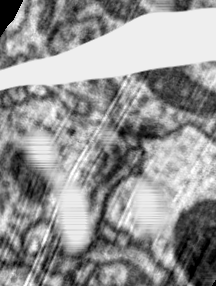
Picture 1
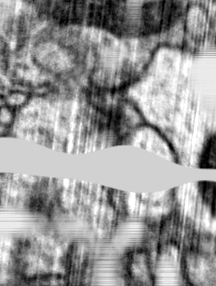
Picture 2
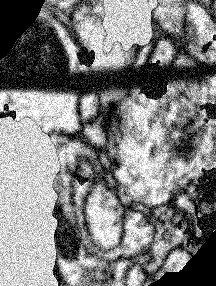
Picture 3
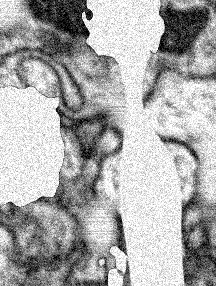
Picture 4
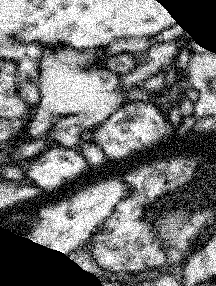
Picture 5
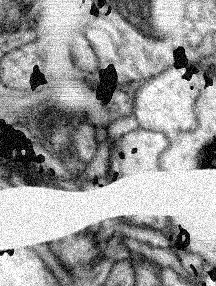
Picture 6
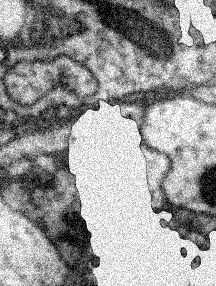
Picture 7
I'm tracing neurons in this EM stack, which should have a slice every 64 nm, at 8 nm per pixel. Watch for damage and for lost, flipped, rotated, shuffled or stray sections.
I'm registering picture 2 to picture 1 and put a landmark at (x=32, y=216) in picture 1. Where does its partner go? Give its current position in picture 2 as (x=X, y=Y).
(x=63, y=243)

